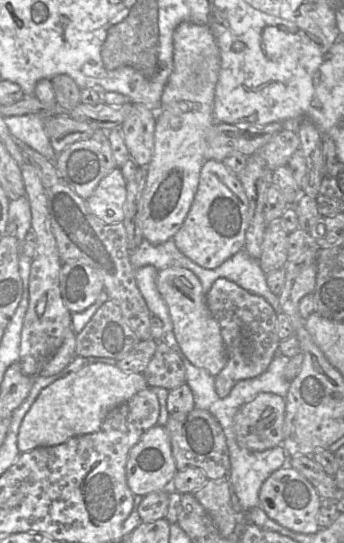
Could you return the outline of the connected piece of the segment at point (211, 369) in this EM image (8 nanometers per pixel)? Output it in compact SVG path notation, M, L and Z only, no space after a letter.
M166 268L158 270L156 286L168 307L173 322L175 337L183 353L196 367L205 369L213 376L218 375L227 363L227 351L225 349L219 323L212 316L207 306L206 294L197 276L186 268Z

